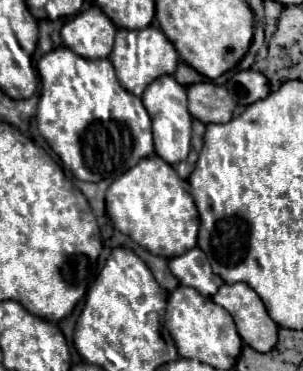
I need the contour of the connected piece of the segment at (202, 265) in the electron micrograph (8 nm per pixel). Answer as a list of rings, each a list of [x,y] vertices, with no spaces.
[[[191,248],[185,254],[171,258],[169,268],[181,284],[195,288],[201,296],[213,296],[223,284],[223,280],[213,274],[205,252],[199,248]]]

